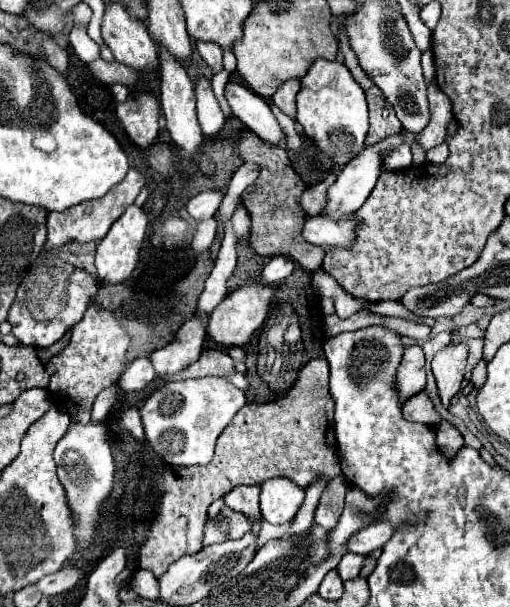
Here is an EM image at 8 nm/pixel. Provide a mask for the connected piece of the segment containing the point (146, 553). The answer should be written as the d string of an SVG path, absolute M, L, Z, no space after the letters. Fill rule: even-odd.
M311 359L299 373L297 383L285 397L271 403L247 403L231 425L219 435L215 457L203 467L163 467L151 475L151 485L157 489L151 499L153 517L149 535L139 549L138 567L161 577L167 567L183 555L193 555L203 545L241 539L249 533L251 523L241 513L225 507L219 515L207 519L207 507L225 497L237 485L261 485L273 477L285 477L299 487L307 487L315 477L341 475L333 437L335 401L329 393L329 363Z

